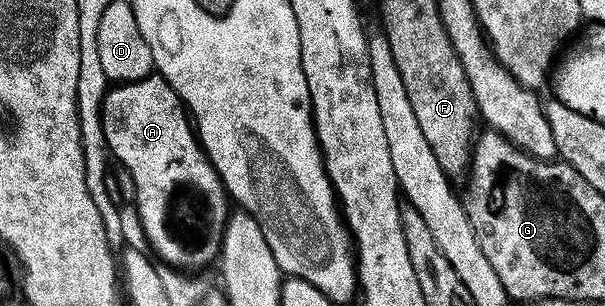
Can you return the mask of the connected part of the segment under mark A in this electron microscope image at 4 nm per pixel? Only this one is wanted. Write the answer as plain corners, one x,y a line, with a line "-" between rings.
150,75
144,81
117,83
105,95
103,107
101,108
101,118
103,119
103,135
105,136
105,142
109,145
110,154
116,158
119,164
127,167
127,171
131,171
131,179
135,179
135,191
137,192
135,206
138,218
141,220
142,231
145,235
148,248
153,248
165,260
164,264
166,266
178,271
199,271
195,269
201,269
204,265
211,264
212,261
214,264
218,260
221,251
221,241
225,238
225,225
229,222
229,214
231,212
231,198
225,192
225,185
221,182
220,175
218,175
215,167
209,162
209,156
201,148
201,143
197,139
194,126
191,124
191,117
187,112
187,106
181,100
180,95
159,75

